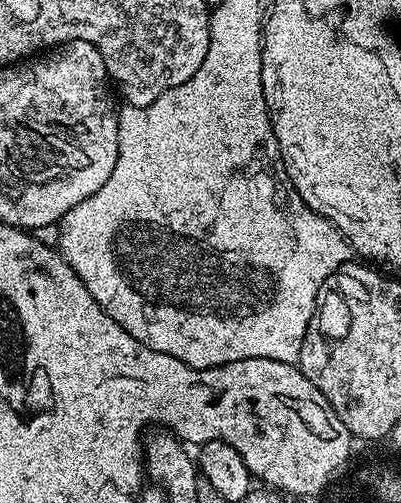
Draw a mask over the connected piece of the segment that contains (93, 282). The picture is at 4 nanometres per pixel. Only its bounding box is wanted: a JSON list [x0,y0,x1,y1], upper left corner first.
[56,31,356,369]

